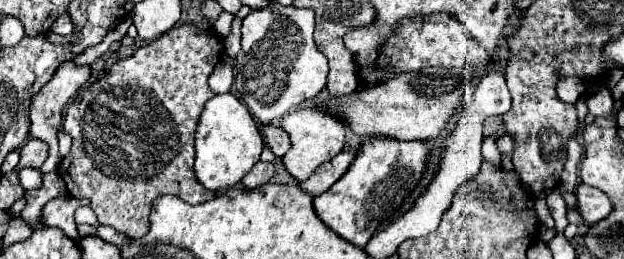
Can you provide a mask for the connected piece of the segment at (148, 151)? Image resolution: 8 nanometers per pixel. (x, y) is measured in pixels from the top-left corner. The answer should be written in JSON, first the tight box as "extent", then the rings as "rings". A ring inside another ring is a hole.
{"extent":[58,25,222,237],"rings":[[[180,25],[180,27],[174,27],[170,29],[168,33],[164,33],[160,39],[154,39],[152,43],[136,49],[130,57],[114,63],[104,77],[100,77],[98,81],[94,81],[92,85],[88,85],[86,89],[80,89],[78,95],[72,99],[72,103],[68,105],[66,109],[66,117],[64,117],[64,131],[72,135],[72,149],[70,153],[60,161],[58,165],[58,173],[60,177],[64,179],[66,183],[66,189],[68,193],[74,197],[74,199],[88,199],[90,201],[90,207],[94,209],[96,217],[98,217],[98,223],[100,225],[110,225],[114,227],[118,233],[124,233],[126,237],[140,237],[140,235],[146,235],[148,233],[148,215],[150,215],[150,207],[152,207],[152,201],[160,195],[176,195],[180,199],[184,199],[186,203],[204,203],[208,199],[214,197],[212,191],[208,191],[206,187],[200,187],[200,183],[196,183],[196,175],[192,171],[192,135],[196,131],[196,119],[200,117],[200,111],[204,109],[204,103],[208,99],[214,97],[212,89],[208,87],[208,77],[212,73],[212,69],[216,67],[216,63],[220,61],[220,55],[222,55],[222,43],[220,39],[216,37],[216,33],[212,29],[202,29],[202,31],[196,31],[192,25]]]}

